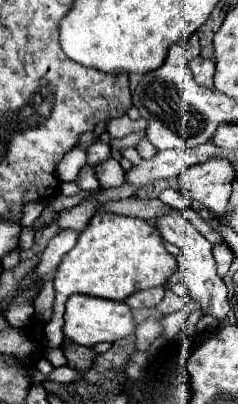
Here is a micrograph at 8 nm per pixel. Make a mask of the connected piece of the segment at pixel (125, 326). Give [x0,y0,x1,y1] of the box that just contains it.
[63,295,137,347]

